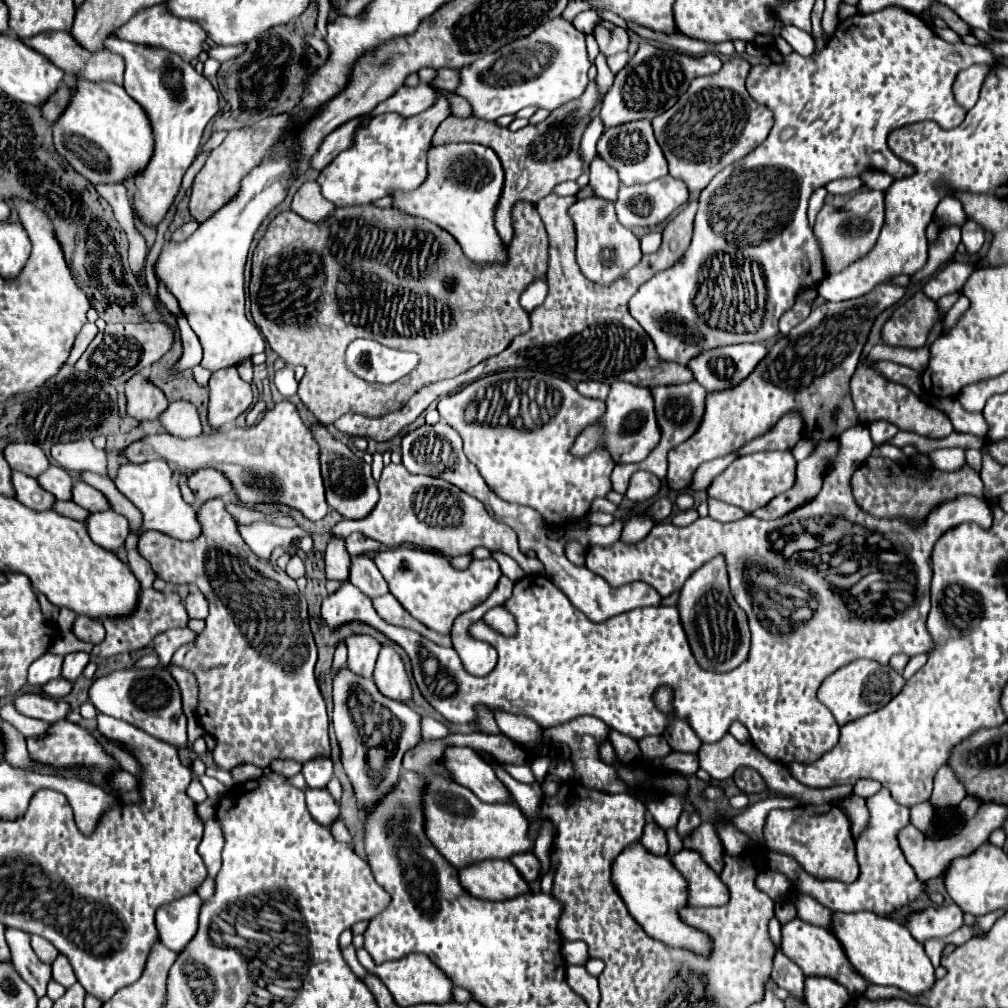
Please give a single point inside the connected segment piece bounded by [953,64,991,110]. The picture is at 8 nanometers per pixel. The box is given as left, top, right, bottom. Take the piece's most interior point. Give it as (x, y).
(967, 86)

